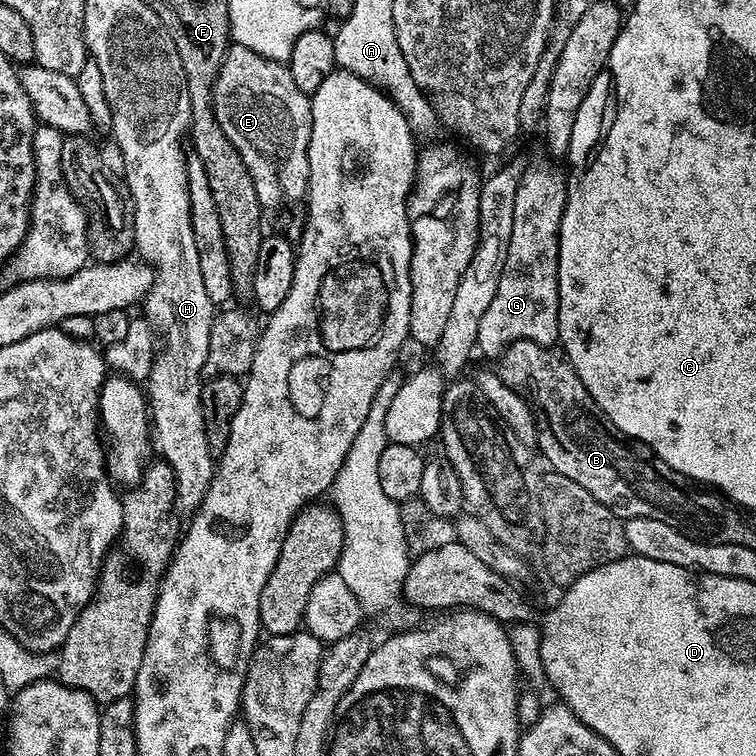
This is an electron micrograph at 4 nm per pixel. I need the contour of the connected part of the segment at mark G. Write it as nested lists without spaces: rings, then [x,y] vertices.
[[[543,159],[537,164],[529,163],[518,182],[518,194],[514,198],[514,231],[510,233],[506,262],[498,278],[498,290],[494,290],[494,299],[478,325],[476,347],[479,355],[498,358],[519,340],[552,346],[560,339],[558,254],[568,181],[565,173],[552,165],[555,163],[551,159]]]

